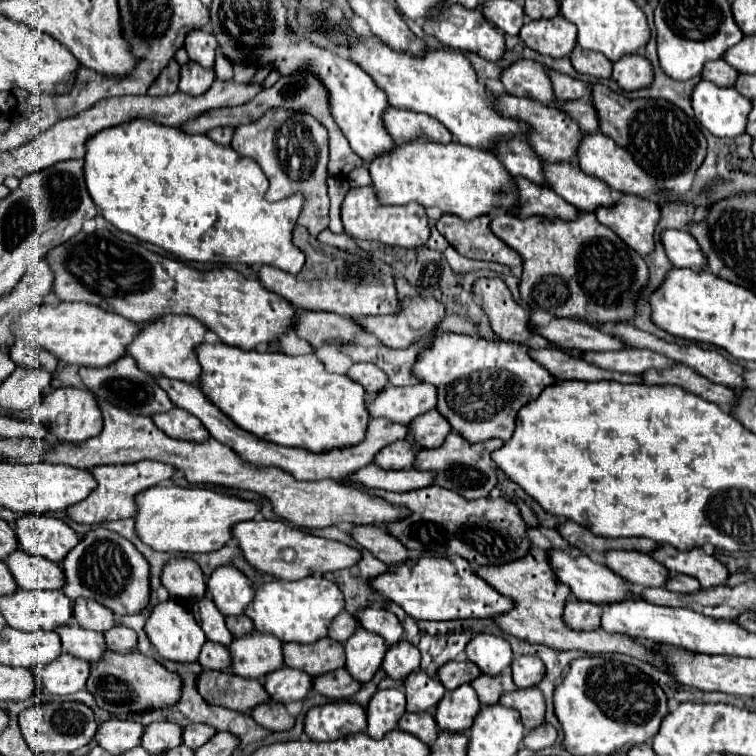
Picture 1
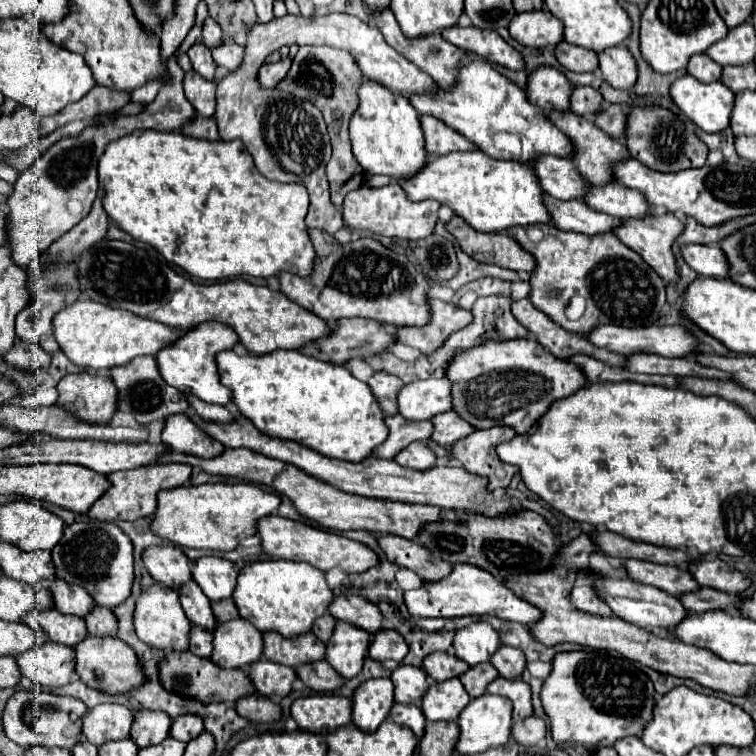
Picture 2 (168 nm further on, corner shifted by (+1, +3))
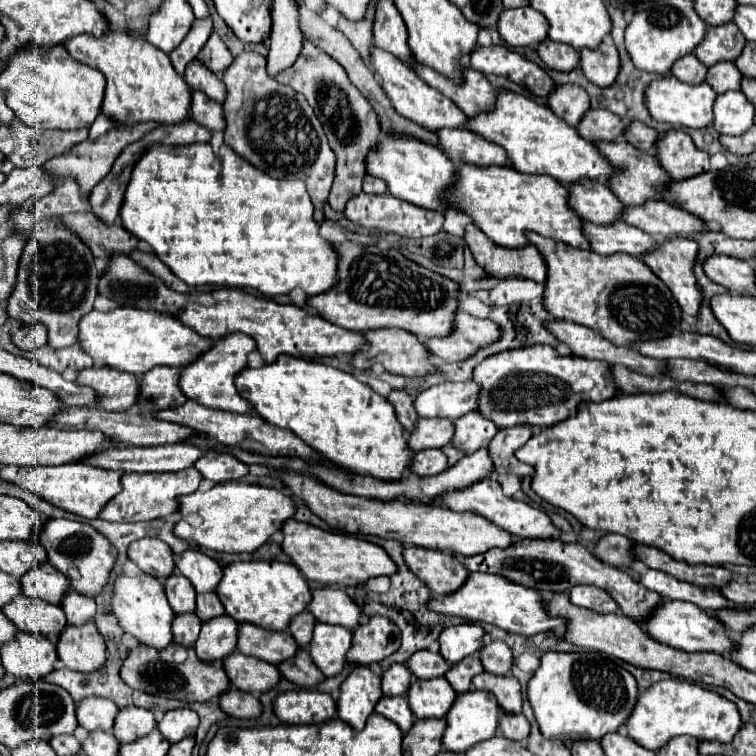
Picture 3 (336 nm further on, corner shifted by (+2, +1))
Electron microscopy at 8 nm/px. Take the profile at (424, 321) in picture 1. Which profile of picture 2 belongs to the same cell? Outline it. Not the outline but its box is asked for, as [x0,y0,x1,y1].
[397,299,473,355]

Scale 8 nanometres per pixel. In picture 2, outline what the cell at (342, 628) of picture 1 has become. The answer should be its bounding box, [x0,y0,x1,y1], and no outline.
[311,613,337,643]

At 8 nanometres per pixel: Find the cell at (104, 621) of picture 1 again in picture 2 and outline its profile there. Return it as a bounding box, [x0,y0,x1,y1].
[49,579,95,617]

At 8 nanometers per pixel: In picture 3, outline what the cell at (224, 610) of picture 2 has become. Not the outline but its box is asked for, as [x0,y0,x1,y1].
[196,593,224,621]

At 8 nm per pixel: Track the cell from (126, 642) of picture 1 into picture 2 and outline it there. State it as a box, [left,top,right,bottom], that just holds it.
[85,607,117,635]

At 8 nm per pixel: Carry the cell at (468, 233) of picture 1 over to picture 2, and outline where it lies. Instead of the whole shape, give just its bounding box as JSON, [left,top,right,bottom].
[447,217,535,271]

